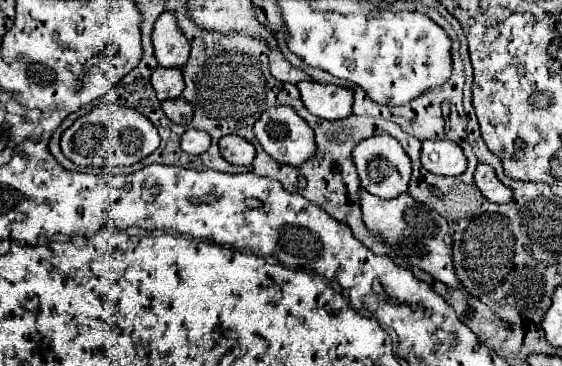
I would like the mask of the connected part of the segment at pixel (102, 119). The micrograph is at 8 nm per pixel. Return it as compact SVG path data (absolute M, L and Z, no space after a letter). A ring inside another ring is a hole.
M97 105L91 113L75 119L75 123L61 135L63 155L79 167L93 167L97 161L107 161L107 165L133 165L159 147L159 133L155 125L137 109L121 105Z

